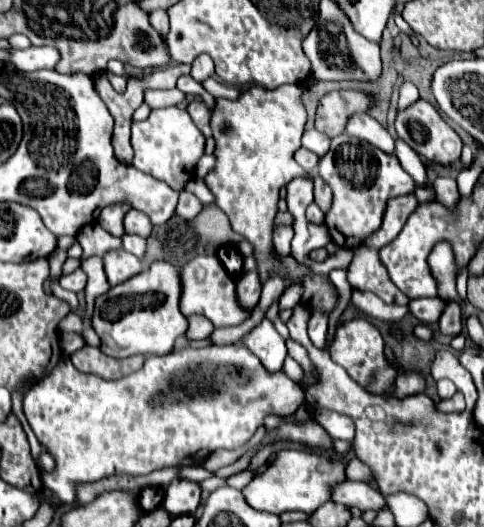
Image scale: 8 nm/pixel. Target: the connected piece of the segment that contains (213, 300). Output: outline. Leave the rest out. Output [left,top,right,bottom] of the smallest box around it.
[180,255,252,327]

